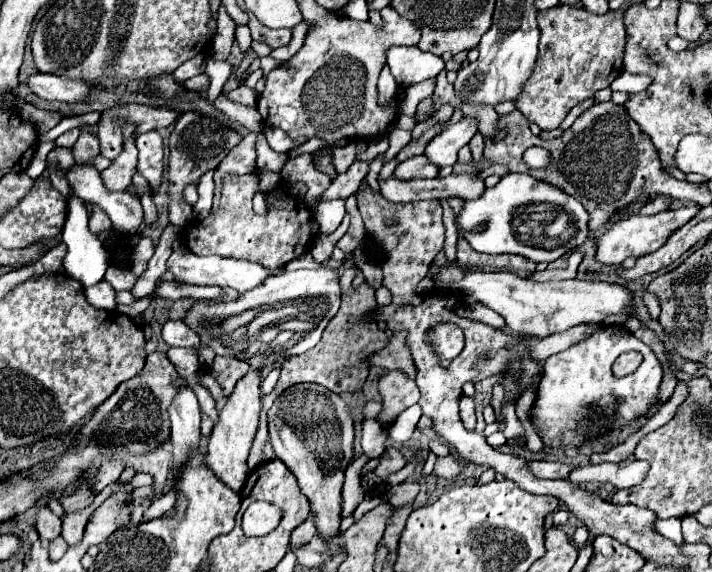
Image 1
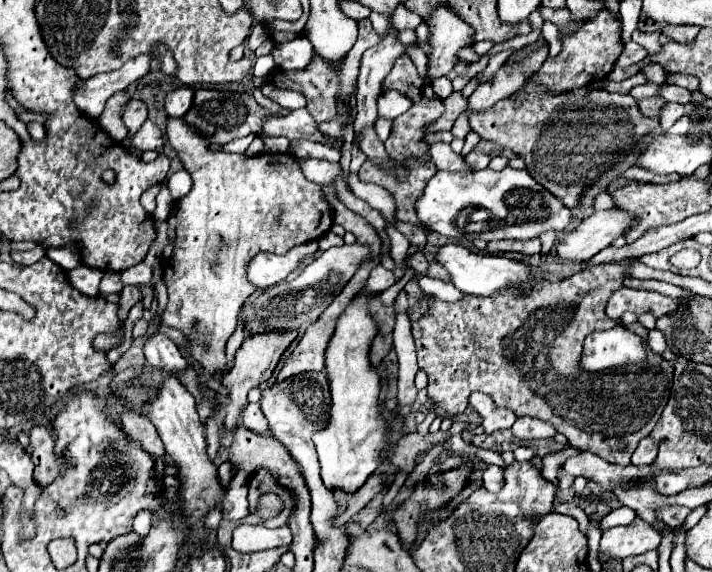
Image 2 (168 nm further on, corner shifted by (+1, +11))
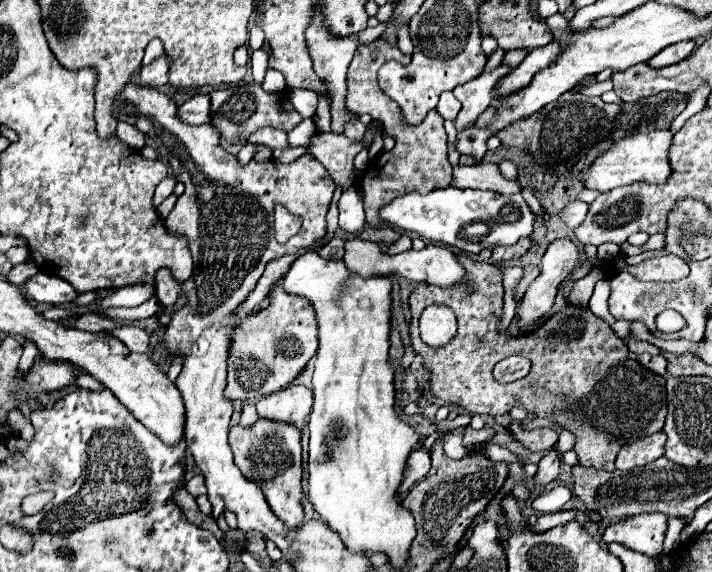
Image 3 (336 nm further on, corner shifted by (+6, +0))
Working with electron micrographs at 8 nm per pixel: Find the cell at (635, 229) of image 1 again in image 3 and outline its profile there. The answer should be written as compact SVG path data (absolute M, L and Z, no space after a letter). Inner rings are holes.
M567 238L555 240L545 256L543 256L543 268L541 274L529 284L519 310L515 312L519 330L529 328L533 322L543 318L551 306L555 304L557 286L577 268L579 264L579 250L575 244Z

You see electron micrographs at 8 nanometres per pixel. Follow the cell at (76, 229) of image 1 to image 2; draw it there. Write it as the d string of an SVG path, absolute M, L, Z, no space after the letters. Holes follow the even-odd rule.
M64 245L64 247L54 247L54 249L48 249L48 259L52 259L56 265L60 265L62 269L70 271L70 269L76 269L80 263L82 263L82 255L80 255L80 249L74 247L74 245Z

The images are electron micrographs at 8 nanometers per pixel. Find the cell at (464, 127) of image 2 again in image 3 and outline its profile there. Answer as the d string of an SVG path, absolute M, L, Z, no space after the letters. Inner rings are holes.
M499 64L495 70L483 72L475 80L471 80L469 84L461 84L461 86L457 86L453 90L457 100L463 104L463 108L461 108L461 112L459 112L457 120L455 120L457 130L463 130L465 126L473 124L479 118L479 114L485 112L485 108L493 100L493 90L497 88L499 80L509 76L511 70L513 70L513 66Z

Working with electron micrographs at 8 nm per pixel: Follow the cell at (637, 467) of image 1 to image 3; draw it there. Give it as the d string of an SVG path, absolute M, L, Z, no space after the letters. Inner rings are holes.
M659 430L651 436L639 438L635 442L622 446L615 461L618 470L629 472L637 466L645 466L665 454L665 432Z

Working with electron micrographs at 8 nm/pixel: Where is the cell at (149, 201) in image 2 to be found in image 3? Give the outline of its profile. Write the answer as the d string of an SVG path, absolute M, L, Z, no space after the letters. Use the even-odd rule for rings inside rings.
M167 176L165 180L161 180L159 182L159 186L155 188L155 196L153 196L153 202L155 202L155 206L159 206L167 196L171 196L173 194L173 184L177 184L179 180L177 180L177 176Z

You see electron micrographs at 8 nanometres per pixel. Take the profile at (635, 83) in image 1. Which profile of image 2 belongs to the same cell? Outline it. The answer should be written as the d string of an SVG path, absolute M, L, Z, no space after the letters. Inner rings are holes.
M650 65L650 69L640 69L640 73L646 77L648 83L656 83L656 85L662 85L668 77L668 73L664 69L658 69L658 65Z

